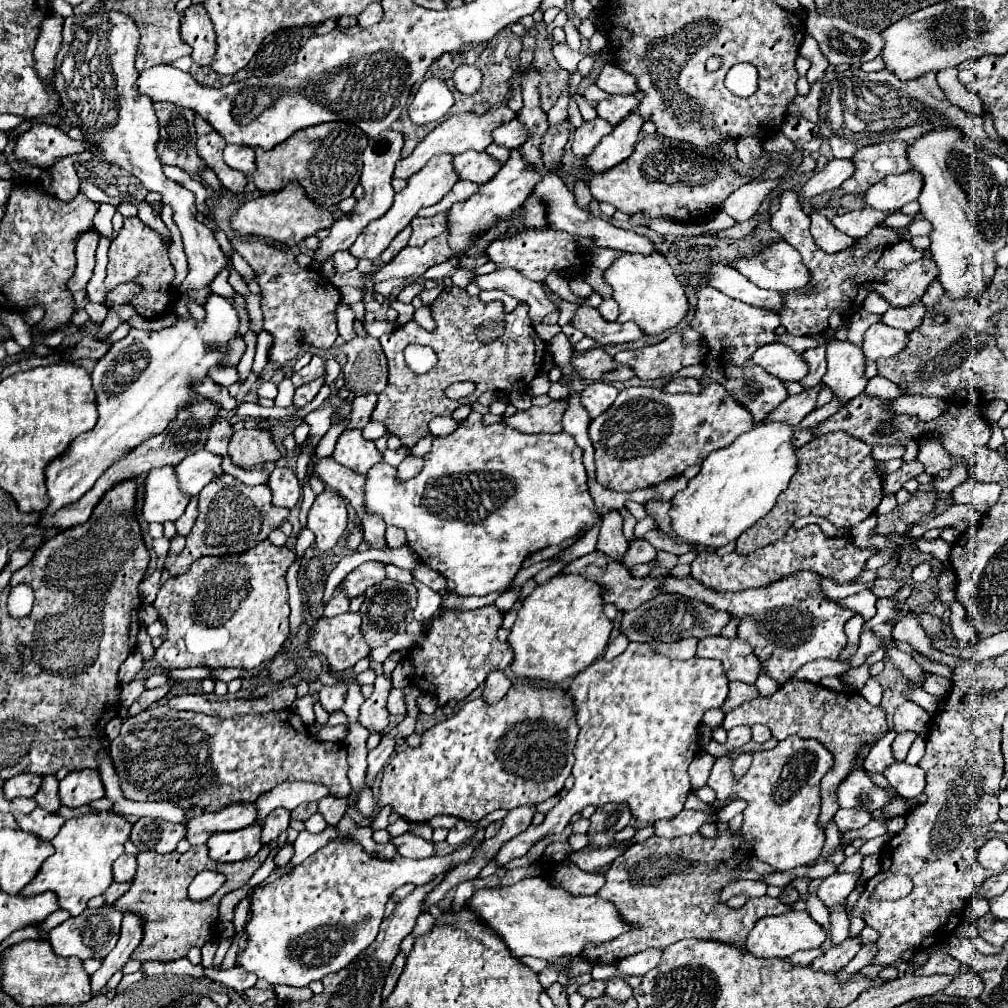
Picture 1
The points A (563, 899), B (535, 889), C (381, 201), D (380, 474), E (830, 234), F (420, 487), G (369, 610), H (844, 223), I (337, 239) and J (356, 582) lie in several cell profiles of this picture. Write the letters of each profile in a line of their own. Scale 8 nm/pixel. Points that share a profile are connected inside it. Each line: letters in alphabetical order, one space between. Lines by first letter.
A B
C I
D F
E
G
H
J

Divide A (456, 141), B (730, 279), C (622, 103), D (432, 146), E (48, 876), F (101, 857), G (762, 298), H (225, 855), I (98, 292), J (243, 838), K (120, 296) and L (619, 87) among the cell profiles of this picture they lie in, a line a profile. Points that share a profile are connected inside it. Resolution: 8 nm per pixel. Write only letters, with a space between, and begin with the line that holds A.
A D
B G
C
E F
H J
I
K
L

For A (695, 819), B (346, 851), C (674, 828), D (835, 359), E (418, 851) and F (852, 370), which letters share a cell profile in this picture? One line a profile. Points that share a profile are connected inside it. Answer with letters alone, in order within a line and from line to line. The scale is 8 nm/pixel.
A C
B
D F
E

